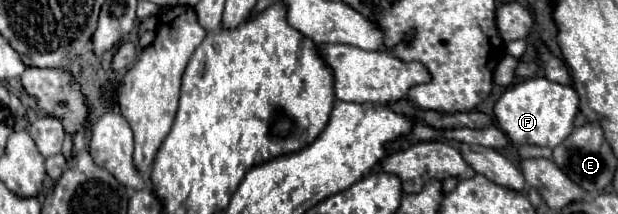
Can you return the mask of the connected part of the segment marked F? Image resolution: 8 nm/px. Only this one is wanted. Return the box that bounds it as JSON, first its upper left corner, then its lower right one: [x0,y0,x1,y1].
[493,76,579,148]

